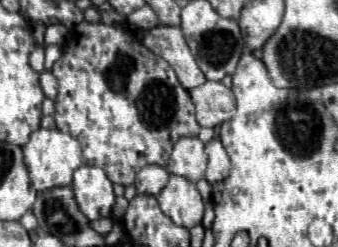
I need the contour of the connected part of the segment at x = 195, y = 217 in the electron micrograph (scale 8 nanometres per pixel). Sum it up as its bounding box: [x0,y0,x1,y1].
[157,175,205,229]

